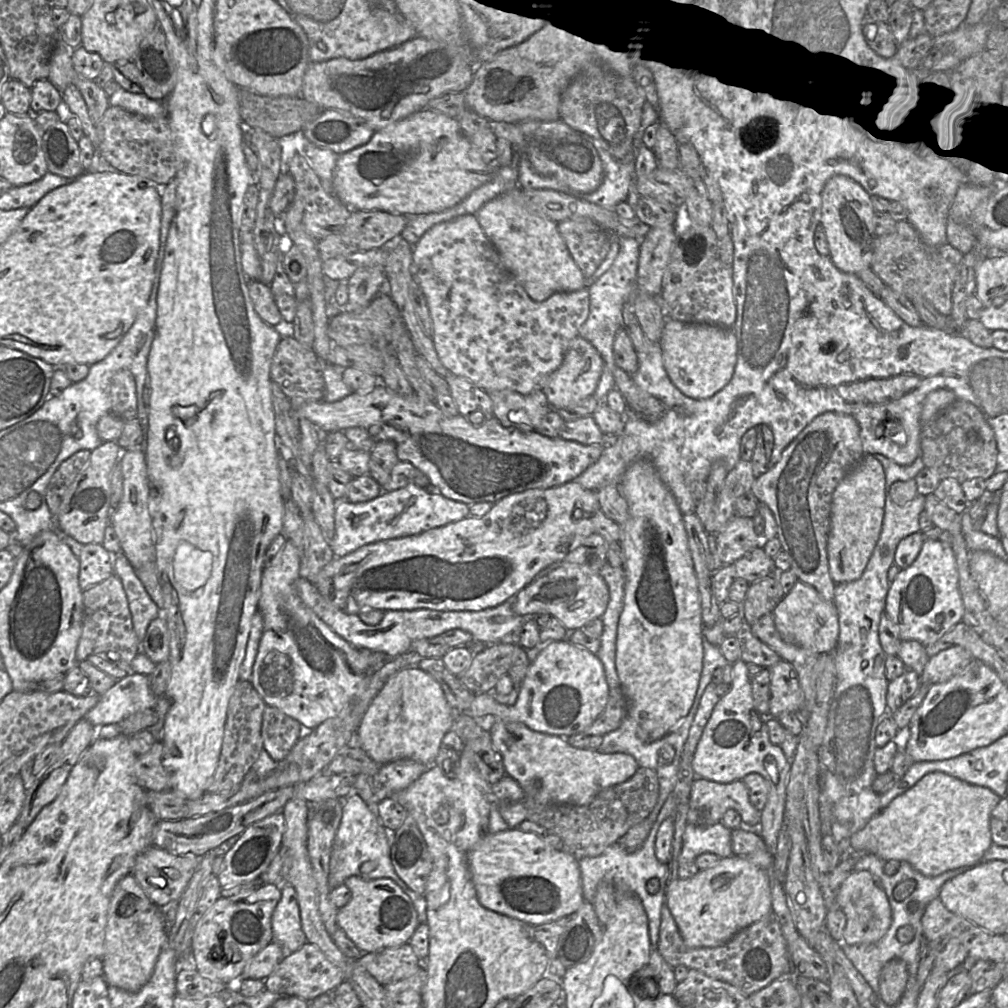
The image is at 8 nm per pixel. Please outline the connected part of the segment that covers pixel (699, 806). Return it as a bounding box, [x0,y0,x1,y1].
[687,778,761,827]

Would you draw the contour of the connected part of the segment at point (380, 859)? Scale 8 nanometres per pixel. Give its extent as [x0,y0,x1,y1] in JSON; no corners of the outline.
[328,793,427,923]

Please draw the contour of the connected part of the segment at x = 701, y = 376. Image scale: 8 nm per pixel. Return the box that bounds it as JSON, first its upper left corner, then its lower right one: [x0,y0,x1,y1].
[660,320,737,398]

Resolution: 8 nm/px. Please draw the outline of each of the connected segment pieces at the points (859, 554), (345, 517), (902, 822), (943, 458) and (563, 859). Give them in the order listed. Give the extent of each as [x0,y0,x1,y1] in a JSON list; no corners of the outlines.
[[827,454,885,584],[329,484,470,558],[850,772,1002,877],[920,400,998,483],[468,828,584,926]]

